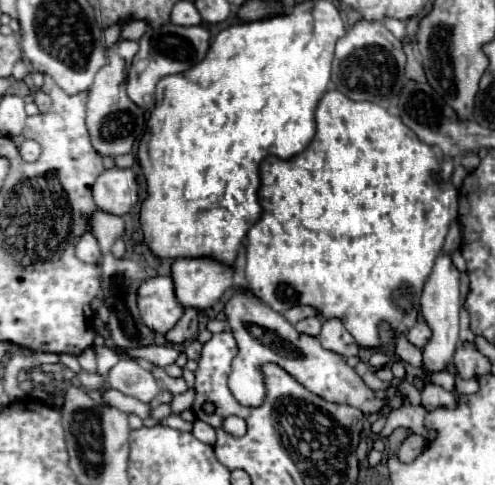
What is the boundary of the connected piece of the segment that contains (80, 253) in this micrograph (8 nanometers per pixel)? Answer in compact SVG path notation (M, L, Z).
M93 233L81 235L81 239L77 243L77 257L85 263L99 263L101 251L99 251L99 243Z

